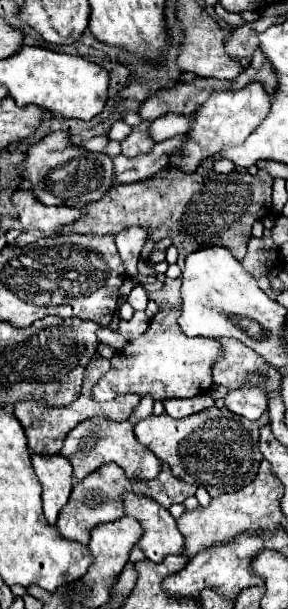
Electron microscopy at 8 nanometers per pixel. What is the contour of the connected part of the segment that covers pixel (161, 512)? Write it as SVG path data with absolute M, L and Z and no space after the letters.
M134 493L122 495L122 507L124 515L134 517L142 525L144 533L136 545L144 551L146 559L158 563L166 555L182 555L182 535L168 509L150 497Z

